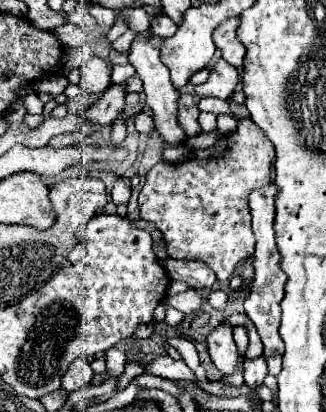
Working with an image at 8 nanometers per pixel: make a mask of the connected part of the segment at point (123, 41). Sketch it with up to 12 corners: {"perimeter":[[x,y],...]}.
{"perimeter":[[128,29],[122,37],[112,43],[112,49],[126,53],[134,31]]}

